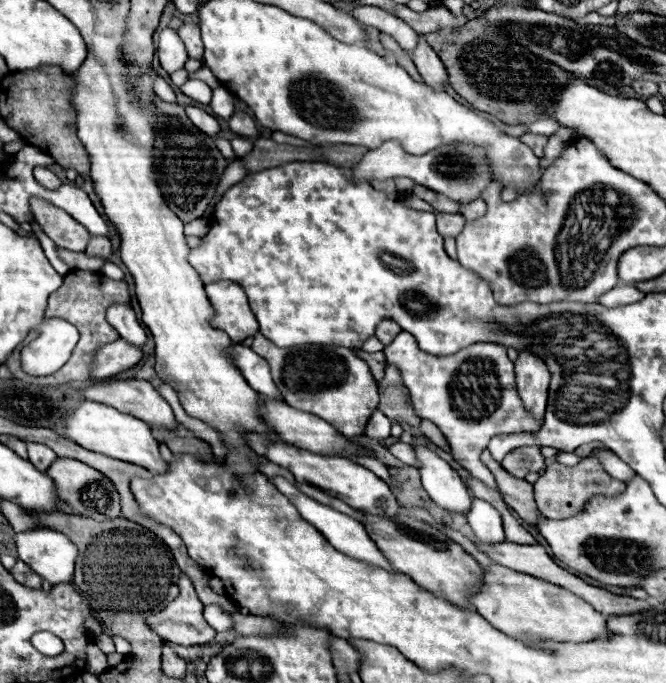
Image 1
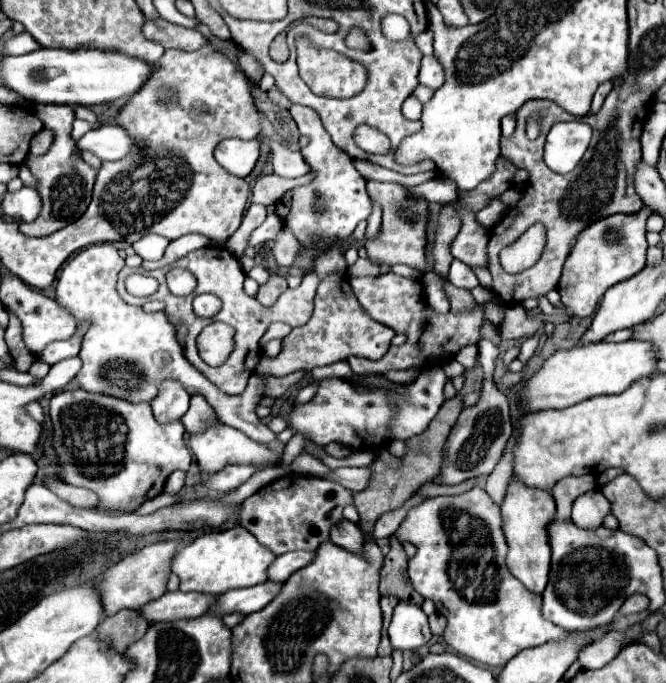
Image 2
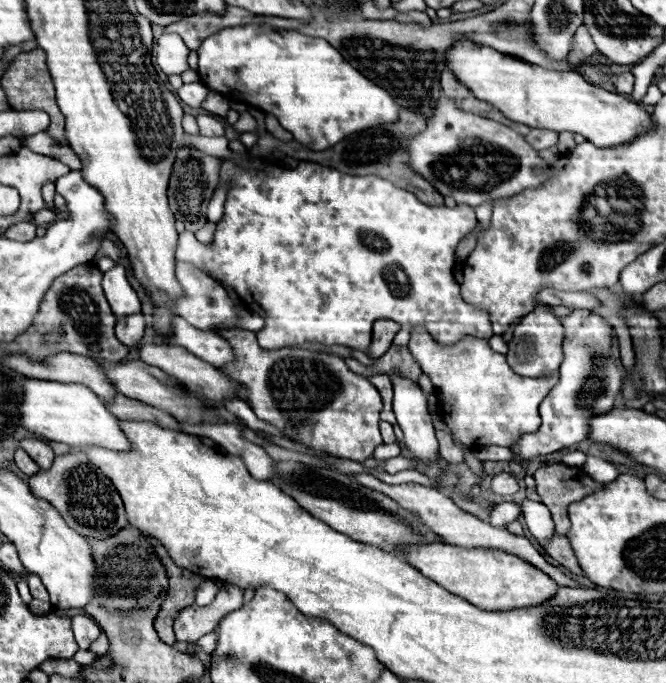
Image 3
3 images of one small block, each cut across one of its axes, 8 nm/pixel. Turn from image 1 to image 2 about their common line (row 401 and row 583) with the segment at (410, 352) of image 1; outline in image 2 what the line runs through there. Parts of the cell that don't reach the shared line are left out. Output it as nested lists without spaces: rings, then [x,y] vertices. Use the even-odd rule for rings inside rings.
[[[474,486],[472,490],[464,492],[464,494],[458,494],[458,496],[436,496],[436,498],[428,498],[424,500],[420,506],[412,508],[408,512],[408,518],[398,526],[398,530],[394,532],[394,536],[398,540],[408,540],[410,544],[416,546],[416,556],[408,560],[408,578],[414,586],[414,590],[418,594],[422,594],[424,598],[432,600],[436,604],[438,610],[442,610],[442,616],[446,616],[448,620],[448,626],[446,626],[446,632],[444,632],[444,640],[446,644],[456,650],[458,654],[474,660],[474,662],[480,662],[480,664],[486,664],[486,666],[504,666],[510,658],[514,658],[518,652],[526,650],[526,648],[536,648],[536,646],[542,646],[546,642],[552,642],[552,640],[564,640],[568,638],[570,634],[576,634],[576,632],[570,632],[570,630],[562,630],[560,626],[548,622],[544,616],[542,616],[542,596],[540,594],[530,594],[508,570],[506,566],[506,552],[508,552],[508,546],[506,546],[506,538],[504,538],[504,530],[502,530],[502,514],[500,514],[500,506],[492,502],[492,498],[486,494],[484,488],[480,486]]]

